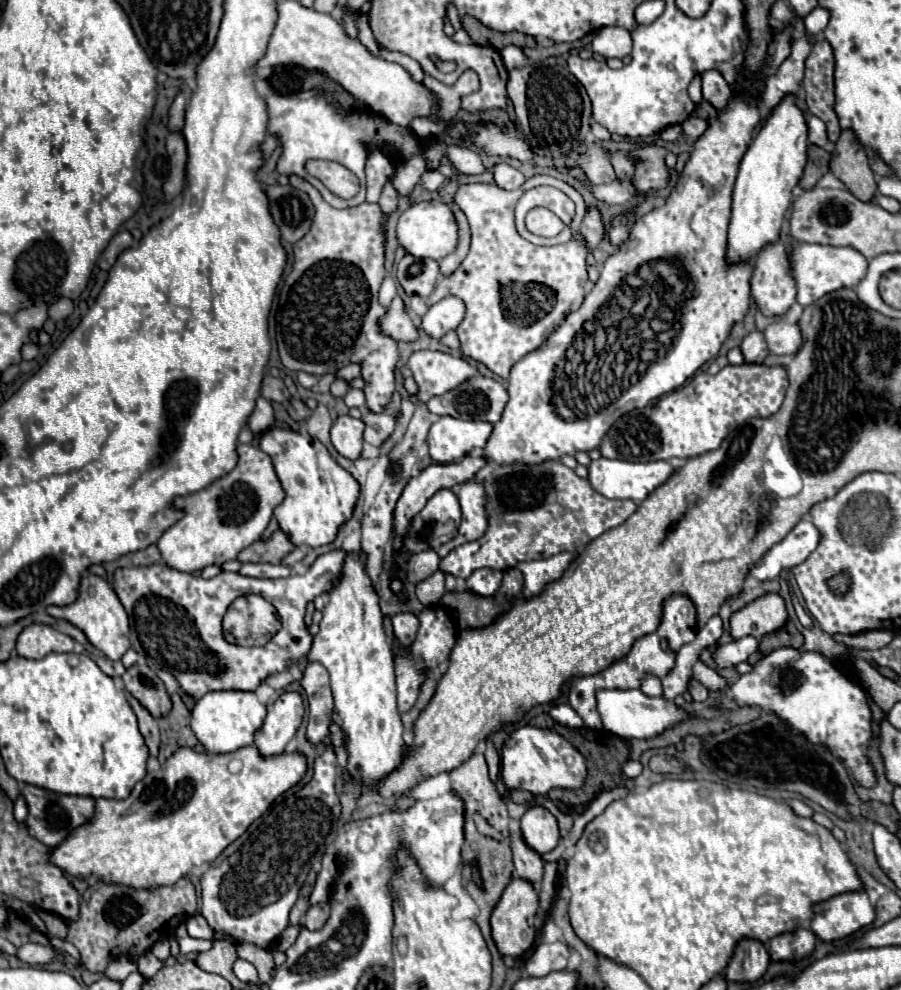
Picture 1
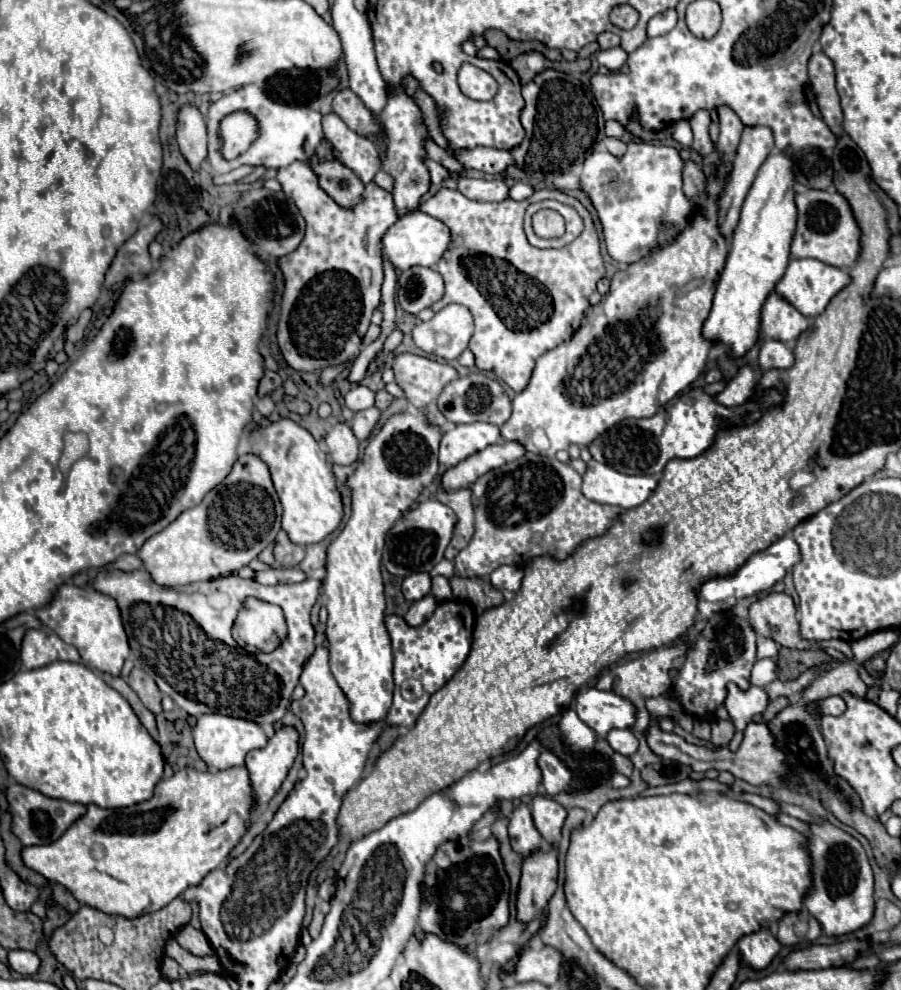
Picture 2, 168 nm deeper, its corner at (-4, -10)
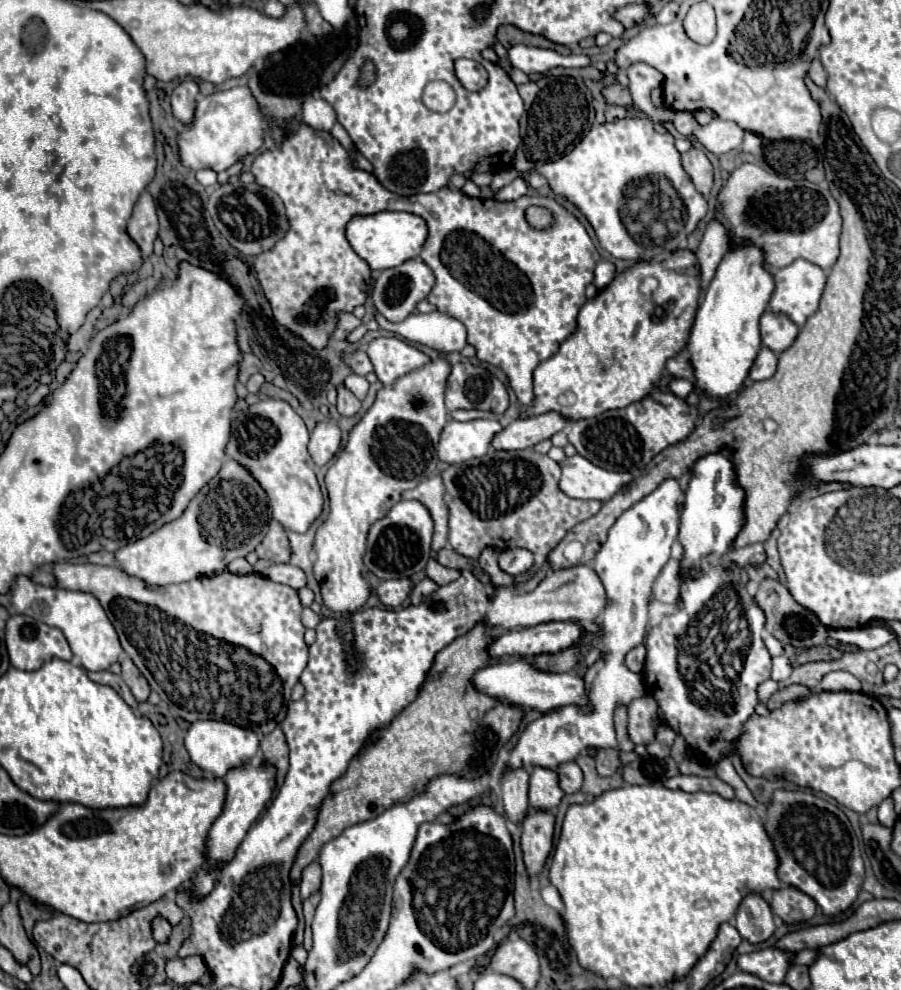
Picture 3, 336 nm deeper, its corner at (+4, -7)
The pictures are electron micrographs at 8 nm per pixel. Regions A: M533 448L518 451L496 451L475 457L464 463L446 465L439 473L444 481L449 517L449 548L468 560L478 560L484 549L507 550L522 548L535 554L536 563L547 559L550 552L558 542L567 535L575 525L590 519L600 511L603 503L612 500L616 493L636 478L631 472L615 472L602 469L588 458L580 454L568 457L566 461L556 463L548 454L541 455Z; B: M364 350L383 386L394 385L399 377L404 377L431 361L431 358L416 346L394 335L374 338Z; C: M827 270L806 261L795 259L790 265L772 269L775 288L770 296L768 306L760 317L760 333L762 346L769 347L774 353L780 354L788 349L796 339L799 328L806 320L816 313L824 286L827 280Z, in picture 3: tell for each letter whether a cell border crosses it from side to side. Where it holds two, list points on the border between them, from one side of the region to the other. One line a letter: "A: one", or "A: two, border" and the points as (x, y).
A: two, border (561, 465), (559, 487), (564, 492), (573, 498), (594, 499), (602, 503)
B: one
C: two, border (767, 308), (774, 312), (783, 312), (798, 328)

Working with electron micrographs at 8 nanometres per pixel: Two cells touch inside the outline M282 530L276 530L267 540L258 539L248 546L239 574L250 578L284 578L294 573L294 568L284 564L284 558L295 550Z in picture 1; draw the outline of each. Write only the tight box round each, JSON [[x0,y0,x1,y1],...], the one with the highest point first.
[[245,530,295,564],[239,561,294,578]]

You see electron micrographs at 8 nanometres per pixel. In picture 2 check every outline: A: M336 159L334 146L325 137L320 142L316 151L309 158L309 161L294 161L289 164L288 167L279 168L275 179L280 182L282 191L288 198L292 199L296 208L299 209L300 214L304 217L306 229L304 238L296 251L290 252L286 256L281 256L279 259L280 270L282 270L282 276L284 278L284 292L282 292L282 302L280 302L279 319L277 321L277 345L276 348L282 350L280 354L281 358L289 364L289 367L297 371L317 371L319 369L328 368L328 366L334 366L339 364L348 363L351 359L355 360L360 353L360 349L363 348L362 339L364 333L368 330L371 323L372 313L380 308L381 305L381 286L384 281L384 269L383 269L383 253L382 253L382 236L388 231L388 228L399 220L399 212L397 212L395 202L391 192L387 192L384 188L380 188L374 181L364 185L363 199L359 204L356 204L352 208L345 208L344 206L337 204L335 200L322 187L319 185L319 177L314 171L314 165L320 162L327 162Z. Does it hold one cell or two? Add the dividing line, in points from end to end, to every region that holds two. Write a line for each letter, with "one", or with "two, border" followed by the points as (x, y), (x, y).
A: one

